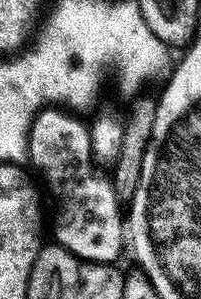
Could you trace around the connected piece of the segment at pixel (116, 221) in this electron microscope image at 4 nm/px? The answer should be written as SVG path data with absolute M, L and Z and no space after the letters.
M43 108L38 111L34 116L34 123L30 126L30 145L28 147L28 162L29 165L34 165L34 170L36 173L42 177L42 182L46 185L46 190L50 193L50 198L54 201L54 211L49 211L48 214L48 226L54 229L54 238L53 241L57 243L57 245L62 246L68 252L72 252L76 257L83 258L84 260L88 260L89 262L104 262L107 264L117 263L119 260L118 257L121 256L122 250L124 254L124 247L128 242L128 234L124 229L124 214L118 211L118 205L120 205L120 199L118 193L116 192L116 188L114 187L114 179L111 177L109 173L106 174L101 170L98 165L100 165L99 159L96 157L94 153L94 149L92 148L92 140L90 139L90 128L89 125L84 121L81 122L78 119L79 115L77 113L71 112L66 108Z

